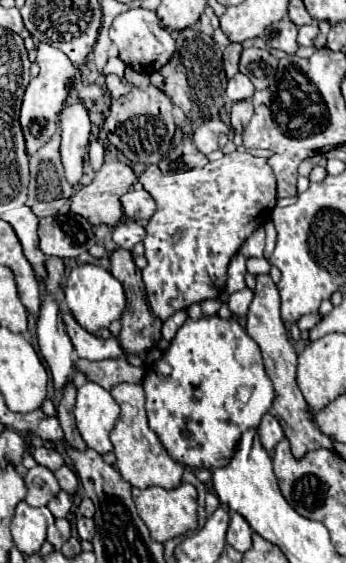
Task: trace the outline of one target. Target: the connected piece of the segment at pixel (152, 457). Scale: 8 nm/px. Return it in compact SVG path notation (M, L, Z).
M121 383L111 389L113 399L121 407L121 415L117 425L111 431L111 443L113 451L117 455L117 469L125 481L129 481L137 489L147 489L149 485L157 485L163 489L175 489L181 483L183 465L173 461L157 435L147 427L147 415L145 415L145 391L141 385L135 383Z

